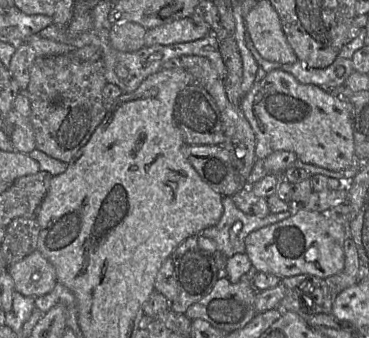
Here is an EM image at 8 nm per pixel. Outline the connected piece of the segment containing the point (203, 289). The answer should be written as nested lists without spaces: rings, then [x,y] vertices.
[[[198,237],[184,240],[172,253],[178,296],[170,304],[172,311],[185,314],[188,308],[204,298],[218,281],[213,256],[200,249]]]

